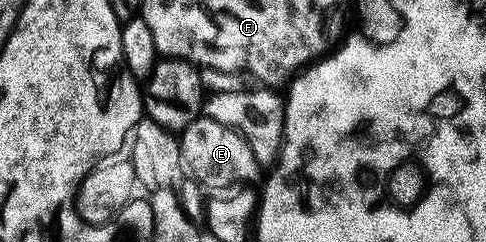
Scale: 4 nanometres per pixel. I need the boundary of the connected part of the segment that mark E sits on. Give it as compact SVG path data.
M207 115L198 117L195 122L191 122L186 128L182 129L179 136L179 151L188 173L198 184L206 189L213 189L213 192L226 191L229 186L241 186L244 184L253 184L257 178L260 179L261 166L255 162L255 156L251 153L251 148L238 132L231 130L222 123L215 122Z

